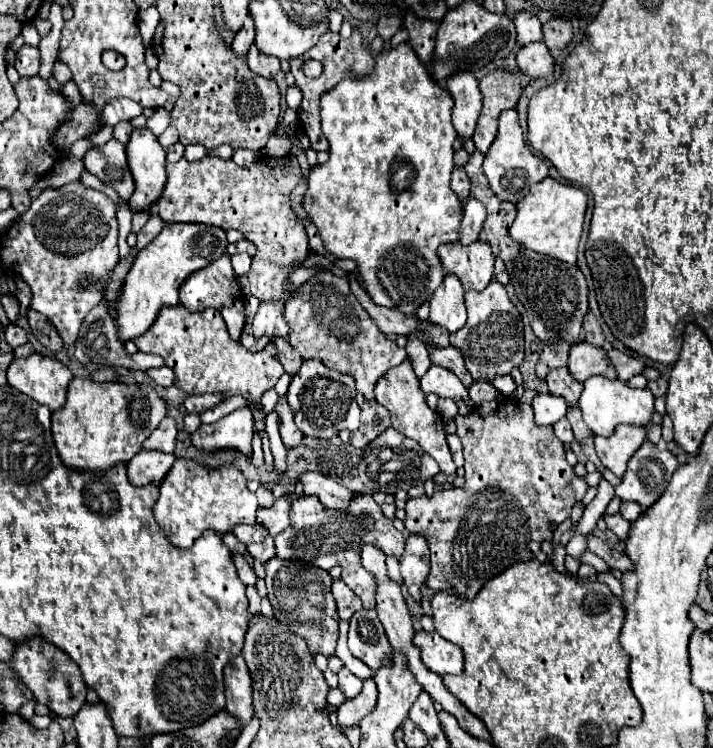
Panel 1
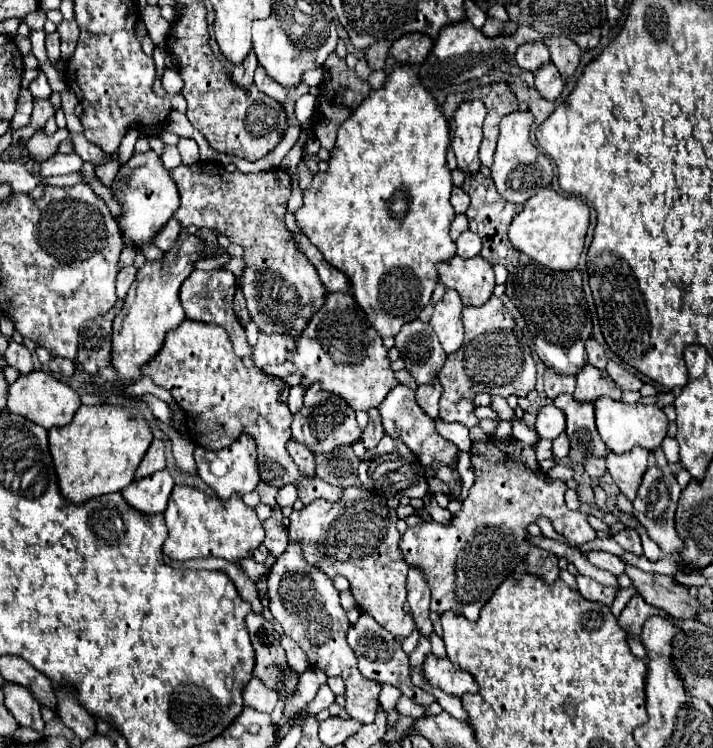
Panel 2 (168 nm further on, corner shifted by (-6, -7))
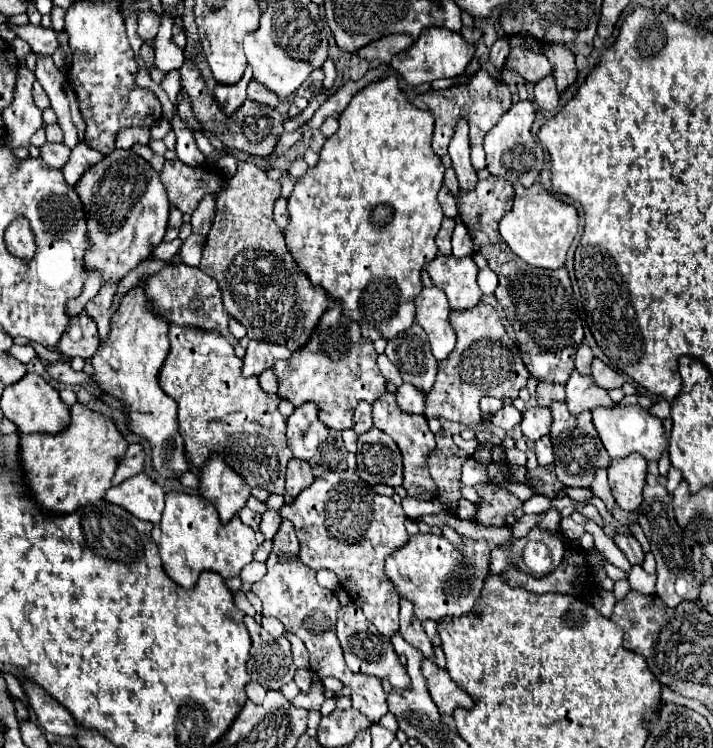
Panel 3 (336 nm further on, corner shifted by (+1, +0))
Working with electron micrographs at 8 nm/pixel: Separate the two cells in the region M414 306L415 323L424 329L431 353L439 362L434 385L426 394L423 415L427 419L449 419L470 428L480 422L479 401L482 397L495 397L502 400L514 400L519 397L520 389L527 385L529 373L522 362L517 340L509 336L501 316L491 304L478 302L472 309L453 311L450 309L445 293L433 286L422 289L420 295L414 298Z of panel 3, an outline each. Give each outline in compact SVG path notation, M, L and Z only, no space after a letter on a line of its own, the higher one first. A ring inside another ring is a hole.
M436 286L423 288L414 298L415 323L424 329L429 348L436 361L446 359L454 350L456 334L450 325L450 304Z
M481 303L472 309L453 311L449 315L450 325L456 334L454 350L446 359L438 363L436 379L431 391L426 394L424 414L427 419L442 418L462 423L466 428L474 427L480 422L479 401L482 397L495 397L502 400L514 400L519 397L520 389L527 385L528 370L517 348L517 340L507 333L503 320L491 304Z

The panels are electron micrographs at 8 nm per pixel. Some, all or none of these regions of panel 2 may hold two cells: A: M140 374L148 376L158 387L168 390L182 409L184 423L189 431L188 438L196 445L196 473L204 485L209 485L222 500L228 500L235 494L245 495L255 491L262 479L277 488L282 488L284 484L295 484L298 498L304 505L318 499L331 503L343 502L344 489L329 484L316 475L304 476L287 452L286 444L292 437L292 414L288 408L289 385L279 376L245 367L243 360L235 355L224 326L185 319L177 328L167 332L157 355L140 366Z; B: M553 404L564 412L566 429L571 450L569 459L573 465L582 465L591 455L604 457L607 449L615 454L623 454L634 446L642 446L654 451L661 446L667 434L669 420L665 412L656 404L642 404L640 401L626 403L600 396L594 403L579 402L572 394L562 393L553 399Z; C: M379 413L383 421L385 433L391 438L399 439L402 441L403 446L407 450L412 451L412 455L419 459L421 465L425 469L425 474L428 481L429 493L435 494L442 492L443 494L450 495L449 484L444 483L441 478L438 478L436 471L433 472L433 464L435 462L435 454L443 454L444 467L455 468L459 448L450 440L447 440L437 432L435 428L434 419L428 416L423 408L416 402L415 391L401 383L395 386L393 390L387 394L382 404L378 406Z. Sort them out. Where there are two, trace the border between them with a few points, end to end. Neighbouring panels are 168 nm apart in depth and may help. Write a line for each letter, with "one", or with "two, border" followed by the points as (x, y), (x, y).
A: two, border (196, 445), (219, 449), (242, 432), (248, 433), (256, 444), (261, 478)
B: two, border (594, 403), (595, 429), (607, 448)
C: one

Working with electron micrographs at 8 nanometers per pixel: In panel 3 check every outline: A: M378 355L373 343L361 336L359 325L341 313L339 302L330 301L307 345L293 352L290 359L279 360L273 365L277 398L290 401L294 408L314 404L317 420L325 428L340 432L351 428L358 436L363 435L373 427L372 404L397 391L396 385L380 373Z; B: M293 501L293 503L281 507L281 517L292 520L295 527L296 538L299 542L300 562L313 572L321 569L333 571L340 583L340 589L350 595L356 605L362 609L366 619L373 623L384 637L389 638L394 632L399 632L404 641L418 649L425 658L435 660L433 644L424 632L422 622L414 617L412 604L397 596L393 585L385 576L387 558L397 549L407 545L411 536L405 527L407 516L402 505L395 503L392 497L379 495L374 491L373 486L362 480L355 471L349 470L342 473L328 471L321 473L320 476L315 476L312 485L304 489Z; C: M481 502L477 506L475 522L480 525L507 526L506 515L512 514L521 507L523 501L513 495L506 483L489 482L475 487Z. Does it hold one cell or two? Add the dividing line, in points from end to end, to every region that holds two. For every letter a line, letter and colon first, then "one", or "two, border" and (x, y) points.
A: two, border (371, 405), (362, 400), (355, 407), (351, 417), (351, 428)
B: two, border (400, 598), (398, 610), (399, 631)
C: one

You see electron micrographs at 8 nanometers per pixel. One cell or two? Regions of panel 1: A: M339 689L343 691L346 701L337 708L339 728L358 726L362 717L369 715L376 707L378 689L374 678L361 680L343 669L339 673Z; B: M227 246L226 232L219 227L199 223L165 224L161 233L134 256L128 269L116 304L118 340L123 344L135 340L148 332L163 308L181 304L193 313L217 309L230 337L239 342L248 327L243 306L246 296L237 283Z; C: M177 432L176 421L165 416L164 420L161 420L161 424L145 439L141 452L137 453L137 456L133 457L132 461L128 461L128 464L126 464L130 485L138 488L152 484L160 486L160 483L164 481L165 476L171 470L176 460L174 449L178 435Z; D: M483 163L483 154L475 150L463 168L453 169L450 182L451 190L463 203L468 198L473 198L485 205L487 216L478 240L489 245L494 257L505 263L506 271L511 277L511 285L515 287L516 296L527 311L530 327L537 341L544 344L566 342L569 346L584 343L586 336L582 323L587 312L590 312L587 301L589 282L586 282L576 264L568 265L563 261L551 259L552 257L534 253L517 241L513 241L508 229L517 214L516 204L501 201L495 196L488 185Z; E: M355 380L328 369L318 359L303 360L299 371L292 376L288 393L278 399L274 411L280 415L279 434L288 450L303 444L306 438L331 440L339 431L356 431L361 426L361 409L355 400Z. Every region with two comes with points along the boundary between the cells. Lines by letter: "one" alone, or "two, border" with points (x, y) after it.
A: two, border (364, 680), (358, 694), (346, 700)
B: two, border (225, 253), (194, 271), (180, 285), (178, 288), (178, 300), (180, 303)
C: two, border (142, 450), (154, 449), (173, 454)
D: two, border (463, 168), (470, 183), (469, 197)
E: two, border (286, 396), (285, 398), (292, 413), (294, 424), (306, 437)

